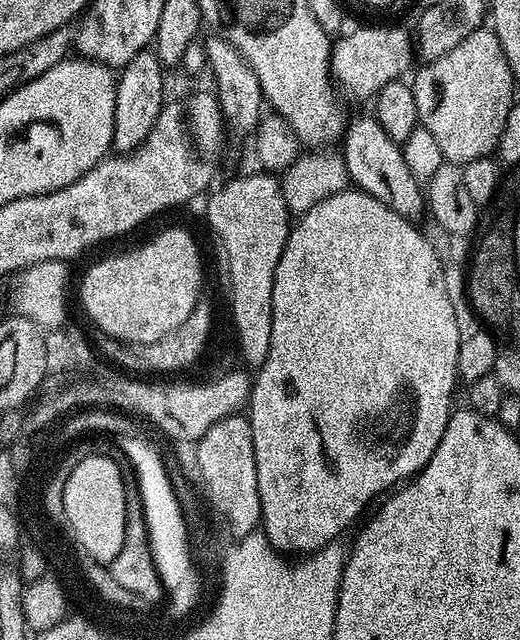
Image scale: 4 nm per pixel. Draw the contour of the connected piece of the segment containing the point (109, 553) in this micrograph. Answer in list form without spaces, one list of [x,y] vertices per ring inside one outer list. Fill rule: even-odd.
[[[88,456],[67,476],[63,488],[63,508],[66,527],[73,543],[92,557],[97,564],[109,566],[124,546],[124,522],[126,499],[124,478],[120,478],[120,466],[112,458]]]

